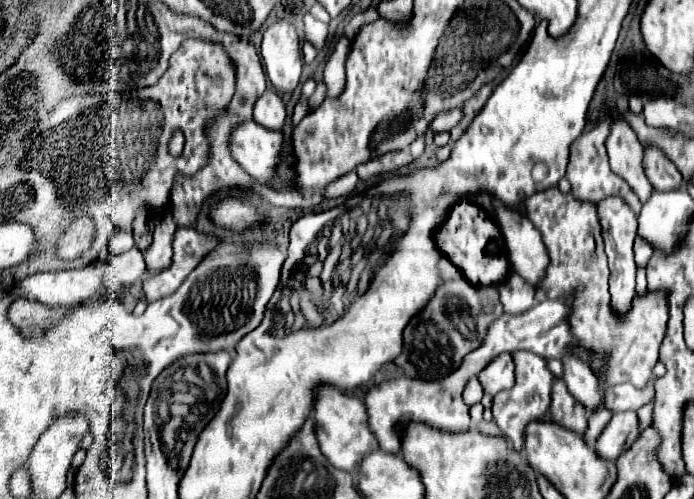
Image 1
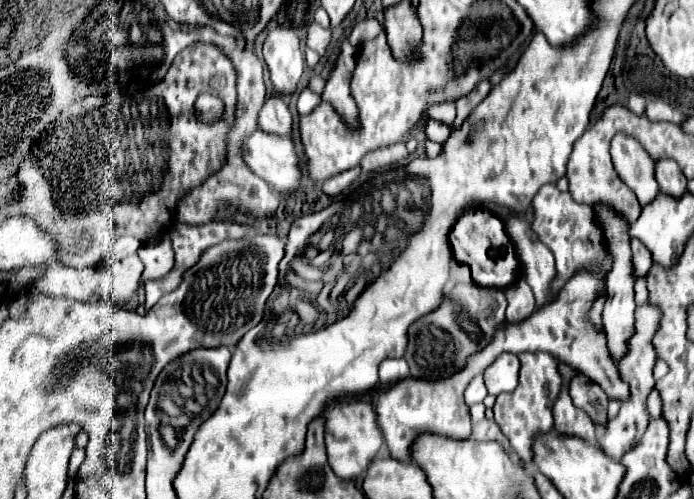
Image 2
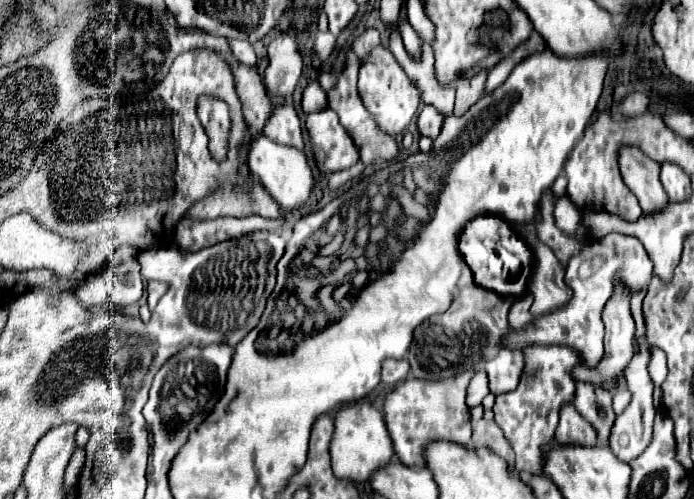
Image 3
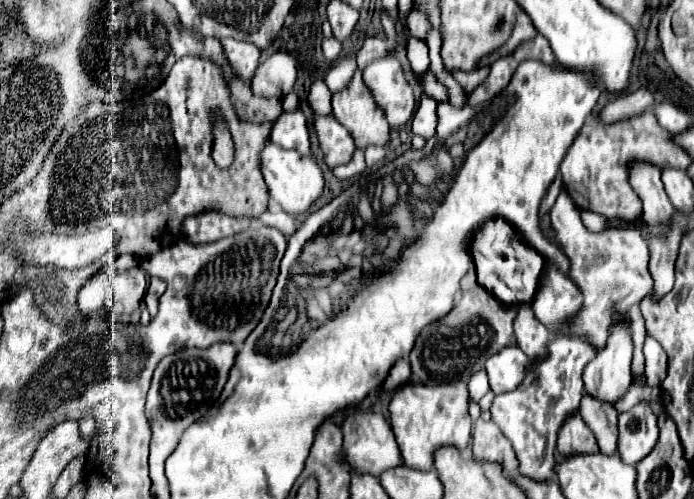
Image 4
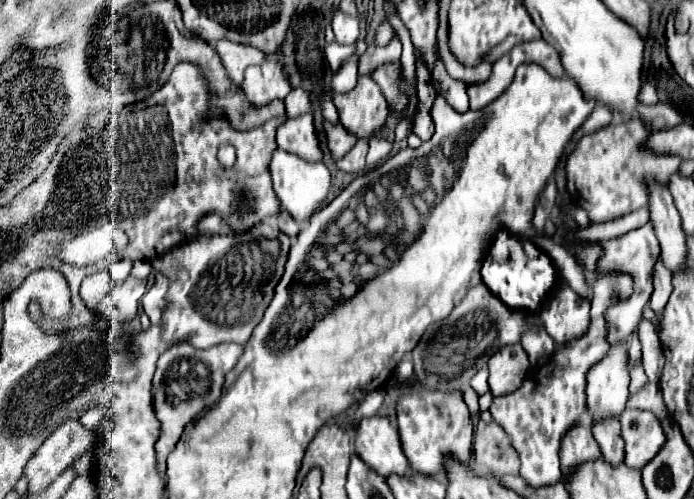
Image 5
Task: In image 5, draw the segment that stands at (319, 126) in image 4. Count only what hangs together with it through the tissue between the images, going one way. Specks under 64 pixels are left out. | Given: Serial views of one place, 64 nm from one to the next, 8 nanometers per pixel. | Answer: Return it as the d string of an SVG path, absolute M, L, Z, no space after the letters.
M324 122L324 128L326 128L326 136L328 136L328 148L332 150L334 160L340 160L354 142L350 140L350 134L342 124Z

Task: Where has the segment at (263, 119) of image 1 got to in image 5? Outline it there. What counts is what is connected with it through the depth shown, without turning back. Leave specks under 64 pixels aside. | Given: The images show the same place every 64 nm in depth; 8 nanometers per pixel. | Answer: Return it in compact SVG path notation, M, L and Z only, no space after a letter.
M302 114L298 118L288 118L278 128L278 148L290 154L298 154L310 162L322 162L324 152L320 148L314 116Z

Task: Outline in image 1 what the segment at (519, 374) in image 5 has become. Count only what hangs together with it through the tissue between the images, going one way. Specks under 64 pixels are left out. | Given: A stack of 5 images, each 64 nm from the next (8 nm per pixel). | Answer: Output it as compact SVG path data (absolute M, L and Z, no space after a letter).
M502 354L496 356L480 374L478 374L484 392L488 394L498 394L502 390L508 390L514 386L514 366L512 366L512 356Z

